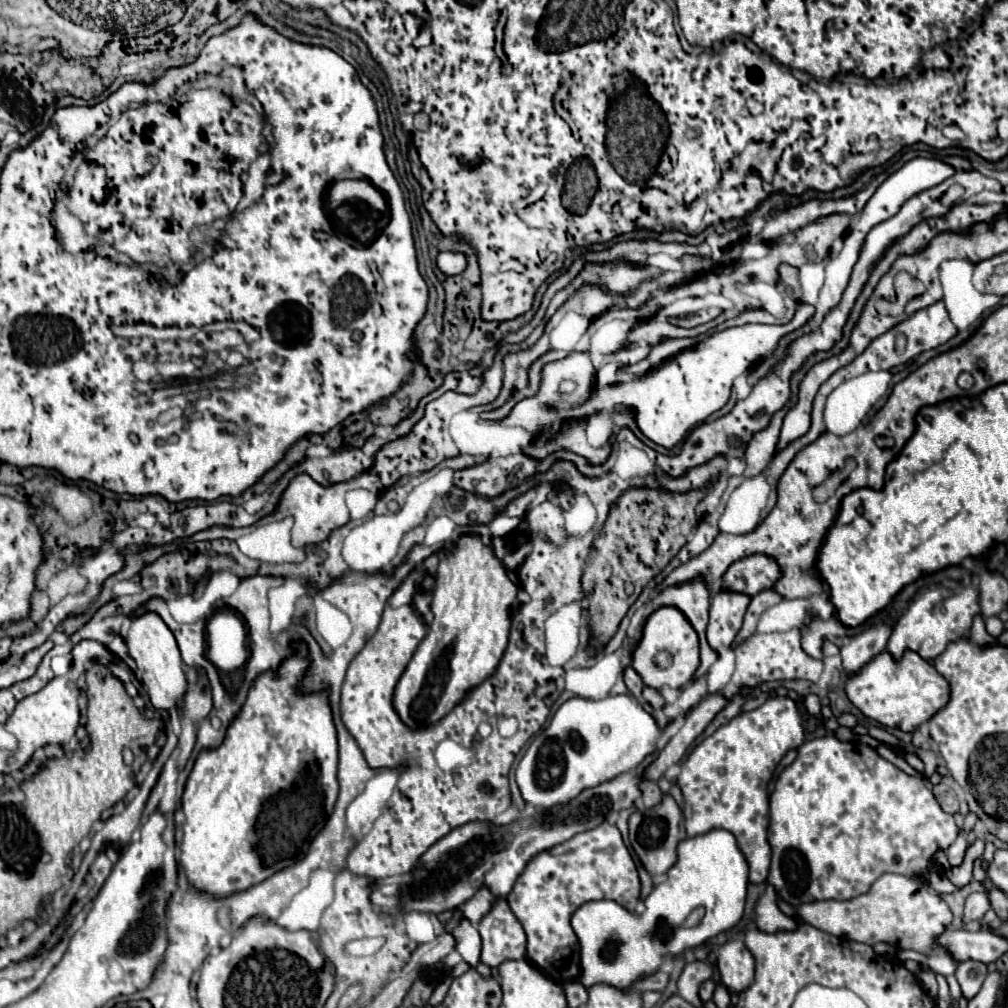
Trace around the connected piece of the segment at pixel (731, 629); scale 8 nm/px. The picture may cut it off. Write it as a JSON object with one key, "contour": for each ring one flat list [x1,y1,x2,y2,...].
{"contour":[[718,591,712,597,706,639,714,651,718,651,720,647,728,647,734,641,736,633,740,631,748,601,748,595,730,591]]}

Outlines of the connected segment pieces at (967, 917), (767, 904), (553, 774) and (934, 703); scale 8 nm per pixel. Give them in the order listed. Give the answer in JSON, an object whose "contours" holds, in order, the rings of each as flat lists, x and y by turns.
{"contours":[[[978,891,978,893,972,893,968,899,966,899,966,907,964,907,964,925,972,927,976,921,982,919,982,915,990,909,990,903,988,903,988,895,984,891]],[[768,885,764,895,754,905,756,913,756,927,764,933,778,933,778,931,794,931,798,923,792,917,786,917,776,905,776,891]],[[608,695,598,701,568,699,554,713,548,727,536,735,516,767,516,783,522,799,526,805,538,809,570,803,580,793,570,793,564,787,598,787,636,769,648,753,656,751,658,737,660,729,654,717,630,695]],[[906,651,898,663,886,659,886,653,880,653,846,679,846,695,866,717,884,727,898,727,904,733,912,733,948,705,950,683,914,651]]]}

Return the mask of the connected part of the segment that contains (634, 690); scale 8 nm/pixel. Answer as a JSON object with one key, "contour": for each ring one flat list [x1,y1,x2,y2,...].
{"contour":[[628,667,628,669,624,671,624,683,626,683,630,695,642,697,642,687,644,687,644,683,642,683,642,677,640,677,632,667]]}

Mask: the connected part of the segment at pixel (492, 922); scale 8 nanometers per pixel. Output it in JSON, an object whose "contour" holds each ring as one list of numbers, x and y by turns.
{"contour":[[504,897,496,899,490,913,478,923,478,931,482,937,480,961,484,965,494,969,506,959,526,957,524,929]]}

